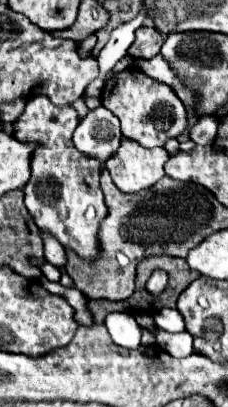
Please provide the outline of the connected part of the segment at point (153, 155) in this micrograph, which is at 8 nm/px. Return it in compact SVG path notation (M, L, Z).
M124 138L118 152L114 152L110 156L110 160L104 162L104 168L110 172L112 182L116 184L118 190L122 190L126 194L134 194L134 192L154 186L164 176L166 160L168 160L168 154L164 148L142 148L140 144L134 144Z

